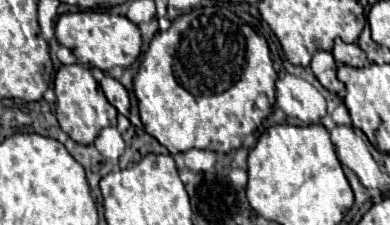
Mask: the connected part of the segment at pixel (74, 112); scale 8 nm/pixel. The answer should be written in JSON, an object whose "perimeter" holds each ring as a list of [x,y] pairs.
{"perimeter":[[[81,64],[61,66],[55,76],[55,94],[57,94],[57,120],[63,132],[67,132],[79,144],[93,144],[99,130],[111,124],[117,124],[117,110],[107,102],[101,86],[91,76],[91,70]]]}

